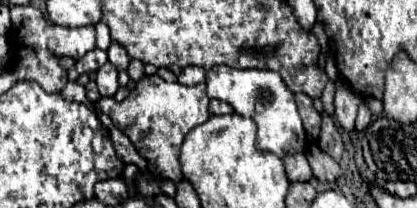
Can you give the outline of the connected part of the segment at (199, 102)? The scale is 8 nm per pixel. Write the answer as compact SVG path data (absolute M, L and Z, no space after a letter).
M147 75L141 81L137 81L137 87L125 97L121 103L113 101L113 97L101 98L93 103L97 114L105 113L111 117L113 125L125 133L141 157L147 159L149 171L171 179L179 183L183 179L181 175L181 163L179 163L179 151L183 137L199 123L205 123L209 119L209 97L205 95L205 85L181 85L177 81L167 83L159 75Z

